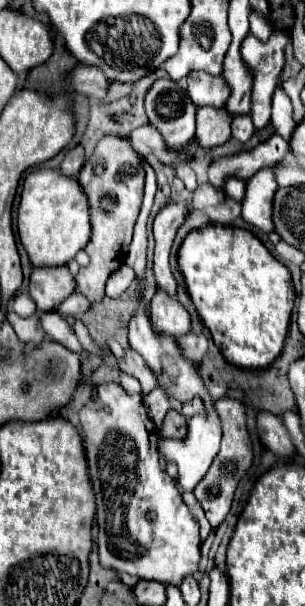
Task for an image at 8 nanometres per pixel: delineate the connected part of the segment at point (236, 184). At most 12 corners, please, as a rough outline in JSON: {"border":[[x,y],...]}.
{"border":[[228,177],[224,193],[242,201],[246,191],[246,181],[238,177]]}

